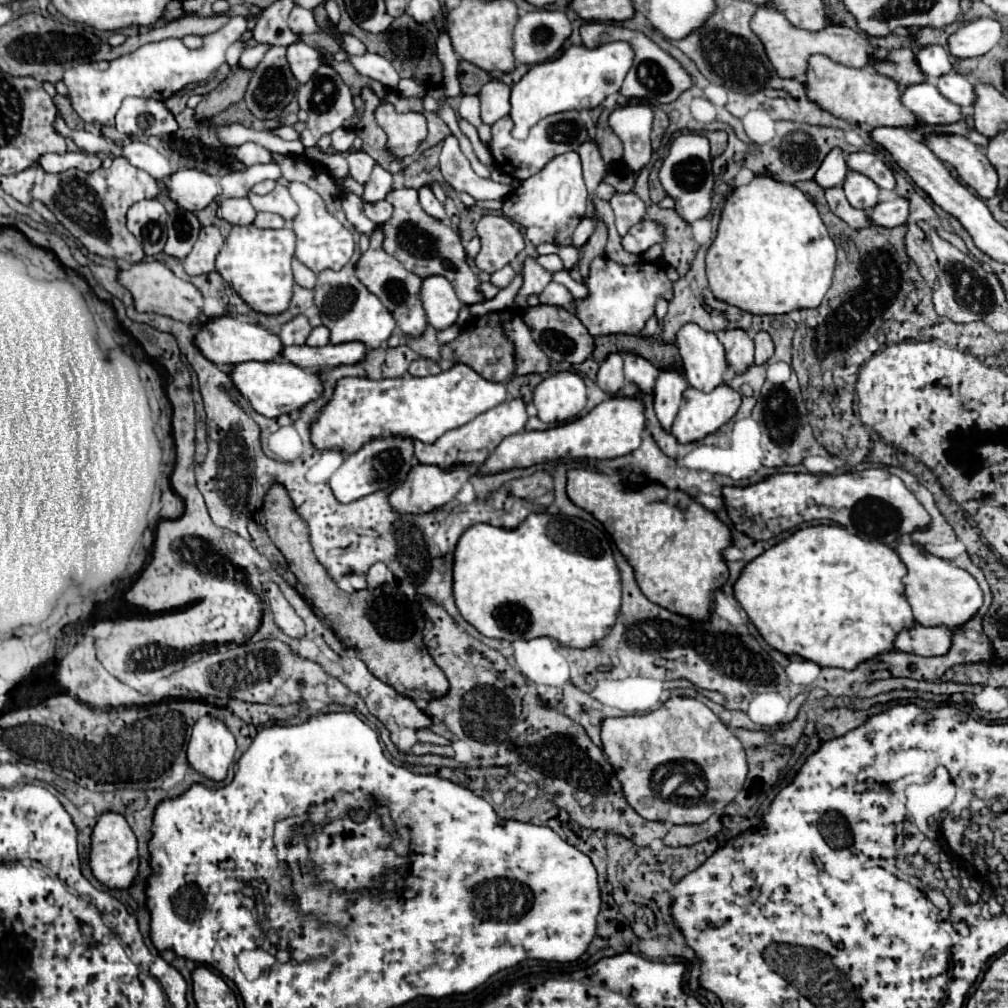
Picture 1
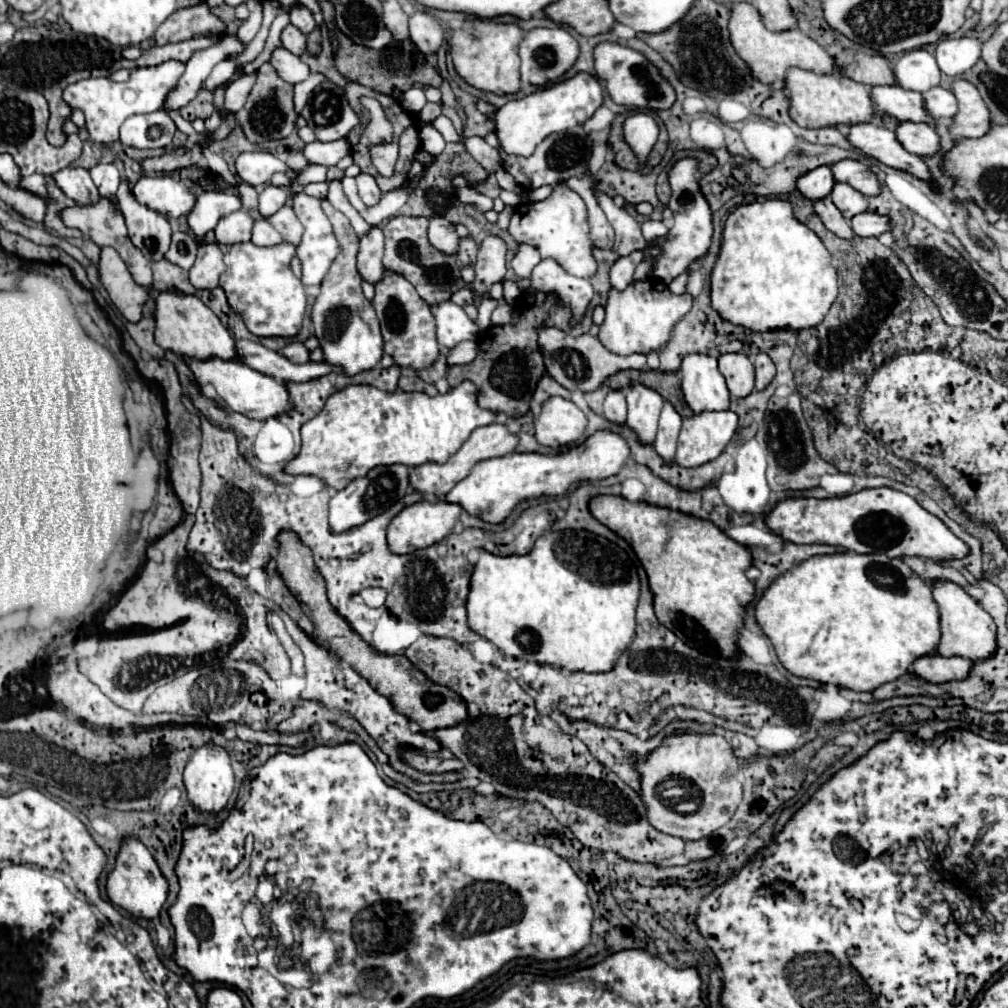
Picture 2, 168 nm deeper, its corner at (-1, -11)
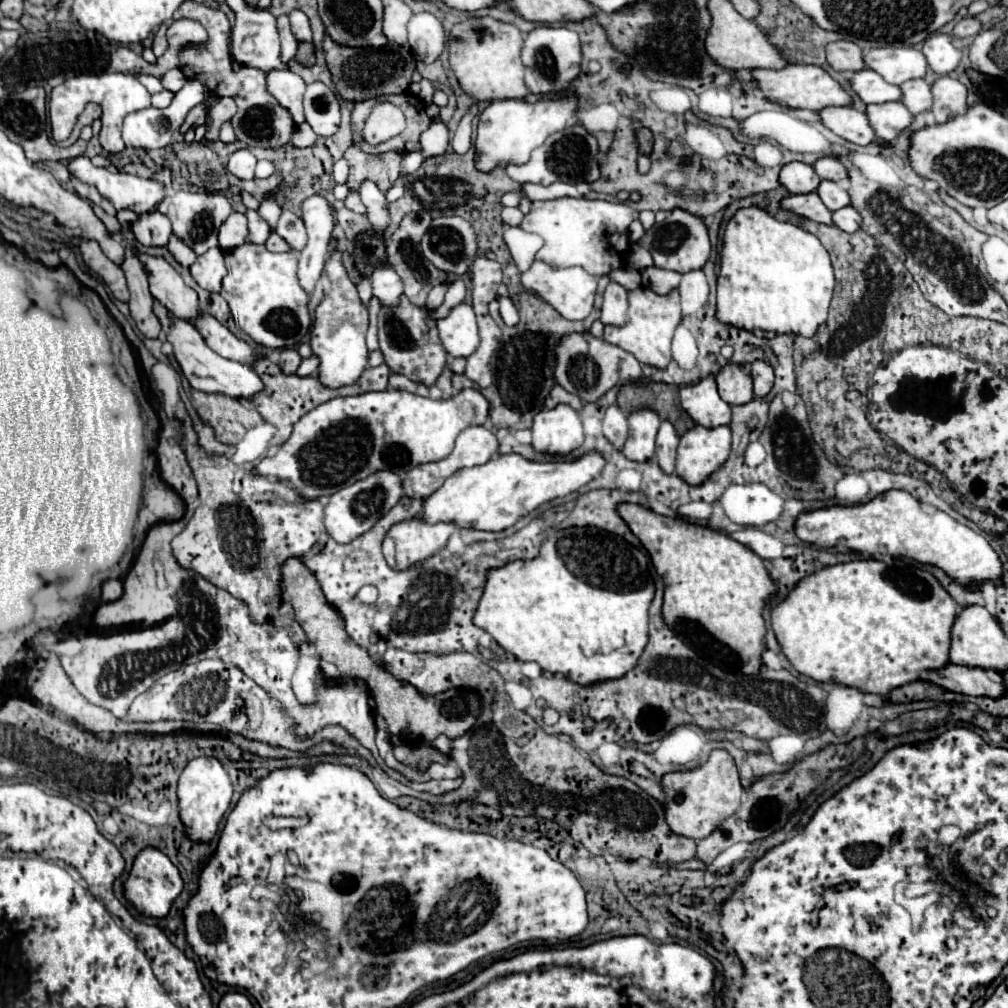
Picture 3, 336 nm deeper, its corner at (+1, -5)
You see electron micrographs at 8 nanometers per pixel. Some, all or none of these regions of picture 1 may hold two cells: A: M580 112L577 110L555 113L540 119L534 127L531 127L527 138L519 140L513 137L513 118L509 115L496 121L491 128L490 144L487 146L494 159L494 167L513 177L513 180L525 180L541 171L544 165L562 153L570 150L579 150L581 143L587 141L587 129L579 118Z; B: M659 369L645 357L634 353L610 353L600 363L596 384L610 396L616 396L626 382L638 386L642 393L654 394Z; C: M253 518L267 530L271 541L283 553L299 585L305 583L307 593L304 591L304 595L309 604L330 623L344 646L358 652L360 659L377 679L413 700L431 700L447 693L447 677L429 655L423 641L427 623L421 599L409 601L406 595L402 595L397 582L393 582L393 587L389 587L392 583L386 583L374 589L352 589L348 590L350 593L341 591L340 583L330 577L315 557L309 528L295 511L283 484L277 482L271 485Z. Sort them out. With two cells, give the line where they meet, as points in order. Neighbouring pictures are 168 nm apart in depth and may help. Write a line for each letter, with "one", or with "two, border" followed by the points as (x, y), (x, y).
A: one
B: two, border (623, 354), (623, 375), (626, 381)
C: one

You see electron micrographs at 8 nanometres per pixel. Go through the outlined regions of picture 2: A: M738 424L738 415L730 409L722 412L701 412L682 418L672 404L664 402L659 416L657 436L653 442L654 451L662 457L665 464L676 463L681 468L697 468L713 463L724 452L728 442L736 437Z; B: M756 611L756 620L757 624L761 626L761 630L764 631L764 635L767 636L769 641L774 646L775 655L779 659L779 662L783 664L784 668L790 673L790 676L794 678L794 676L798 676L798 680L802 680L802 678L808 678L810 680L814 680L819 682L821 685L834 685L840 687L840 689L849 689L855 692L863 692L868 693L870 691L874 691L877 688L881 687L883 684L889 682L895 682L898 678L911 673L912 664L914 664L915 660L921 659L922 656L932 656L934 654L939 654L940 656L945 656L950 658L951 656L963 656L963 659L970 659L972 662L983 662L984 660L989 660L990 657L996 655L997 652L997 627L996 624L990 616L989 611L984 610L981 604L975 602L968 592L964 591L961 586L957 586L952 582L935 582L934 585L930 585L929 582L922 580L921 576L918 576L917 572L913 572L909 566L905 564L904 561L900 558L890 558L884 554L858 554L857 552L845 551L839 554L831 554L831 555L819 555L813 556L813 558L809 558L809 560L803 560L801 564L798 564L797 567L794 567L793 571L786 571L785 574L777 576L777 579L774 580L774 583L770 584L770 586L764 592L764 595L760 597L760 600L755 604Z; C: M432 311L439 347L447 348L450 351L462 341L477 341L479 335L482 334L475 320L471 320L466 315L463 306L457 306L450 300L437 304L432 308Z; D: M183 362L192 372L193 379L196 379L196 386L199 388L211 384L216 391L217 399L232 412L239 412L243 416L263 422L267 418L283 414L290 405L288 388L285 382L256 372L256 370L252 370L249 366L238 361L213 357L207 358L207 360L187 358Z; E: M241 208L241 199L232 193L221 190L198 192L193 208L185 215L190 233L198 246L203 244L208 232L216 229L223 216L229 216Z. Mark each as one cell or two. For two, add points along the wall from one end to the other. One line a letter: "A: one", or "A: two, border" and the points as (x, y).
A: two, border (683, 418), (677, 437), (674, 454), (675, 462)
B: two, border (933, 585), (931, 592), (939, 612), (940, 625), (937, 652)
C: one
D: one
E: one

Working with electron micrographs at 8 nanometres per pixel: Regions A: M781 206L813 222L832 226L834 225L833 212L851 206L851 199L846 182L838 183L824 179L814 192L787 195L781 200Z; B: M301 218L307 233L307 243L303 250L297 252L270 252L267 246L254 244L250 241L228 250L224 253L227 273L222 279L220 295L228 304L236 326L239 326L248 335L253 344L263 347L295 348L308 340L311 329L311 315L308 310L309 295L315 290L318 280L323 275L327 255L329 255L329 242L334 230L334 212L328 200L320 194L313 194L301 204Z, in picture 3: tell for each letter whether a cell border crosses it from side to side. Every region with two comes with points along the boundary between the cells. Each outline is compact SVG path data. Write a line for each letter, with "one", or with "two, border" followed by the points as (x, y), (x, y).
A: two, border (815, 191), (820, 200), (832, 213)
B: two, border (296, 252), (298, 283), (309, 294)

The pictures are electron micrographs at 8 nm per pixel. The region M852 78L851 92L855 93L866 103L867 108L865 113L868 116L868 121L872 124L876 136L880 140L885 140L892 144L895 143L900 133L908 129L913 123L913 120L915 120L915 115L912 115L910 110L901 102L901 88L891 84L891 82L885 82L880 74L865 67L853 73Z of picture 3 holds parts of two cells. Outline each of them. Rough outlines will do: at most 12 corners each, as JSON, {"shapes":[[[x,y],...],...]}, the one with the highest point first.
{"shapes":[[[865,68],[851,92],[866,105],[901,101],[901,88]],[[901,101],[868,104],[876,136],[892,144],[915,120]]]}

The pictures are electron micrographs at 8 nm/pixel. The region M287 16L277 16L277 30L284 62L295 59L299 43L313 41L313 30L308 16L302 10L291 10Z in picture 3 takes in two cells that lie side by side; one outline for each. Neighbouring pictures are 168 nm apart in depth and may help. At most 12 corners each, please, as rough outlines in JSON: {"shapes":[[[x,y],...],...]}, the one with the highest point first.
{"shapes":[[[291,10],[289,24],[299,40],[313,41],[313,30],[302,10]],[[277,16],[281,57],[295,59],[299,40],[292,33],[288,16]]]}

